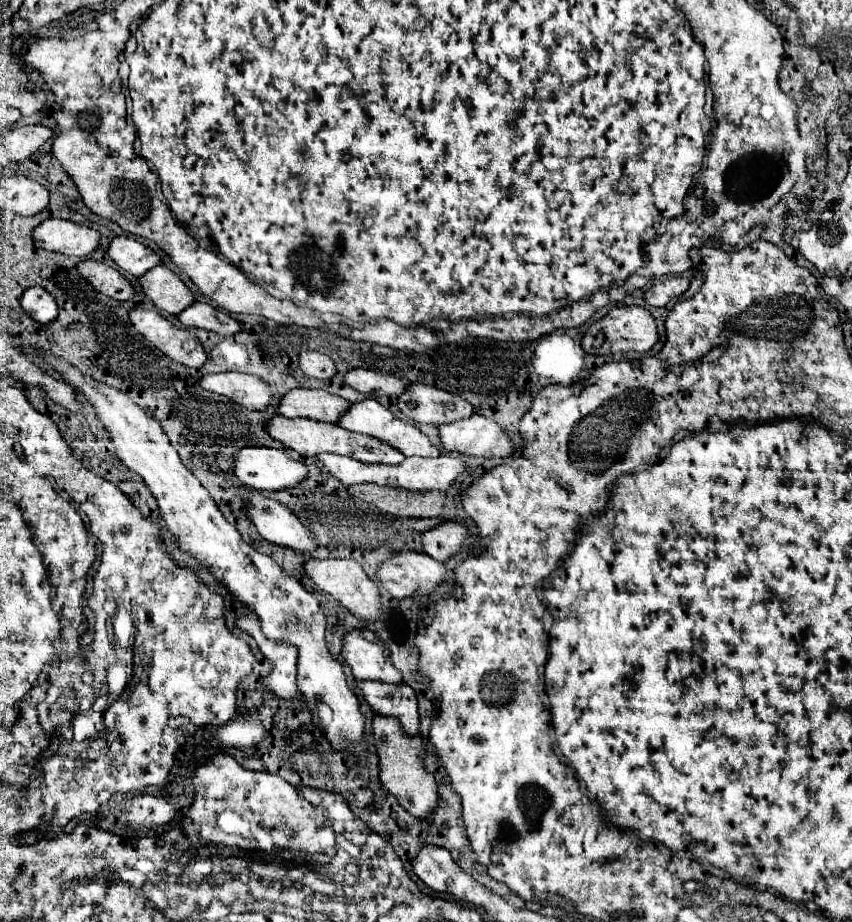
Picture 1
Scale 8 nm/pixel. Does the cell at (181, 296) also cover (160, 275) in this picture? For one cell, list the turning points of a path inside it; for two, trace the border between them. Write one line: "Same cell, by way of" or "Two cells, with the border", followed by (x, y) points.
Same cell, by way of (173, 281)

